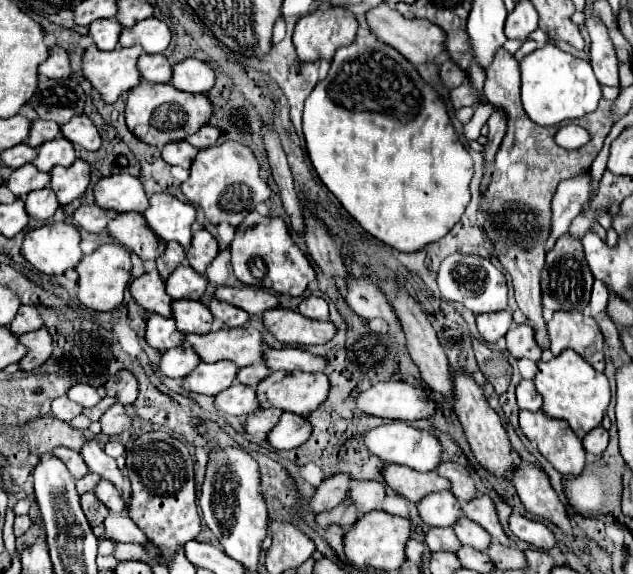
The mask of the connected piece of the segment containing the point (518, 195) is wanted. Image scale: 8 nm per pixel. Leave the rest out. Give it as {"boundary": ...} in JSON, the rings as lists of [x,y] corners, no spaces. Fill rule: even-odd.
{"boundary":[[[501,49],[499,53],[495,53],[495,61],[493,61],[491,69],[487,69],[487,79],[485,79],[485,87],[483,87],[487,101],[493,103],[493,107],[497,107],[497,109],[493,111],[493,115],[487,121],[489,143],[485,145],[485,151],[483,151],[485,175],[481,181],[481,193],[489,185],[489,179],[491,179],[491,185],[485,191],[485,203],[481,205],[481,209],[483,209],[483,217],[485,217],[485,233],[489,235],[489,241],[497,253],[499,263],[513,279],[513,289],[515,289],[515,299],[519,303],[519,309],[527,315],[529,323],[535,327],[535,337],[537,337],[539,345],[543,349],[547,349],[549,337],[547,337],[547,327],[545,327],[545,319],[541,313],[543,305],[541,305],[539,273],[545,263],[545,243],[547,243],[549,229],[551,229],[551,199],[555,195],[559,181],[575,177],[591,167],[593,159],[597,157],[597,153],[603,147],[607,133],[613,127],[613,121],[611,121],[613,111],[611,109],[613,109],[615,101],[601,99],[599,107],[593,113],[575,121],[575,125],[581,125],[589,131],[591,141],[587,145],[583,145],[581,149],[569,151],[569,149],[557,147],[557,143],[555,143],[557,127],[543,129],[541,125],[533,123],[527,117],[527,113],[523,113],[519,87],[521,87],[519,63],[511,53]],[[499,109],[503,109],[507,113],[509,125],[507,125],[507,117],[503,117],[503,113],[499,113]],[[493,157],[495,157],[495,163],[493,163]],[[491,165],[493,165],[493,177],[489,173]]]}

